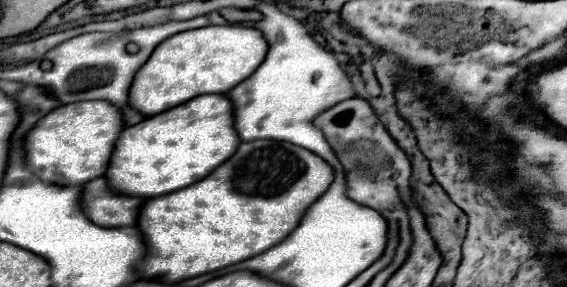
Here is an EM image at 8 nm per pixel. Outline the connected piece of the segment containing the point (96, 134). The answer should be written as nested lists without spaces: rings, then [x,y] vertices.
[[[78,101],[50,111],[26,135],[26,159],[32,177],[56,185],[84,185],[108,171],[112,147],[124,129],[122,113],[108,101]]]

